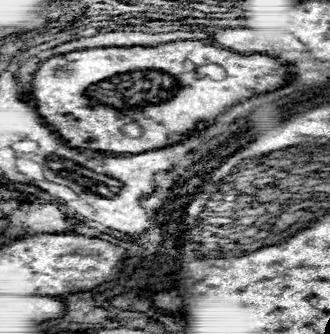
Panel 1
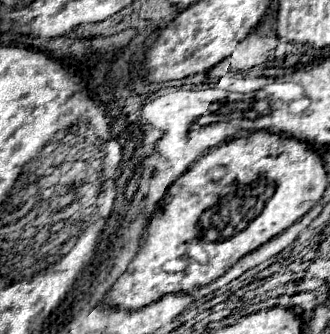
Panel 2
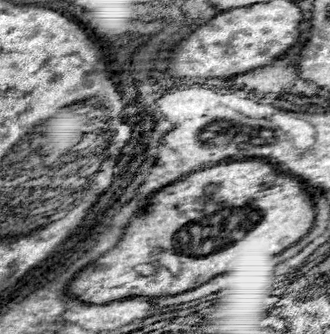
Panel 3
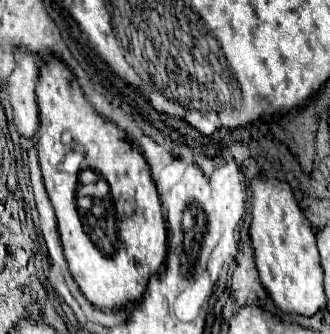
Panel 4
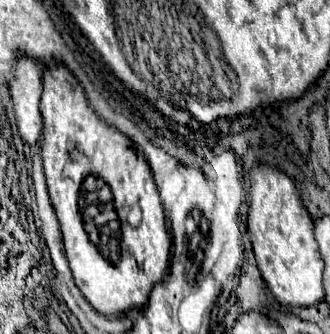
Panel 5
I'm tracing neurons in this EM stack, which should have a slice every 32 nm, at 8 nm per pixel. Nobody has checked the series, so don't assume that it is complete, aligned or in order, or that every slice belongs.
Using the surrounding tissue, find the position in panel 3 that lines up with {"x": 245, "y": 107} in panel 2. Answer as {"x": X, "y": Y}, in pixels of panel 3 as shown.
{"x": 251, "y": 133}

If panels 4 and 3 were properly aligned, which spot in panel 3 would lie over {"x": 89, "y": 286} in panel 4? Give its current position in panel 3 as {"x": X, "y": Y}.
{"x": 291, "y": 232}

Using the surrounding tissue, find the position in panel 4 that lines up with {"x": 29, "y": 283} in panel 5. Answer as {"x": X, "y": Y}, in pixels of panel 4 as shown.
{"x": 26, "y": 275}

